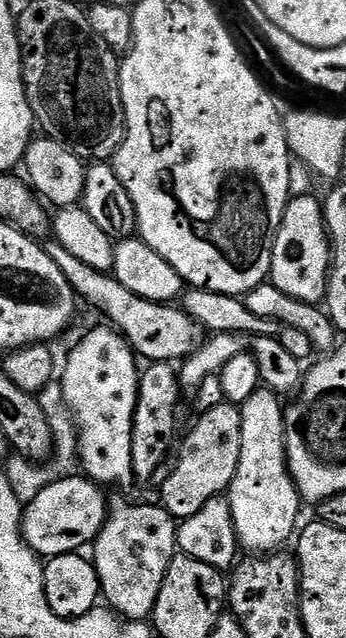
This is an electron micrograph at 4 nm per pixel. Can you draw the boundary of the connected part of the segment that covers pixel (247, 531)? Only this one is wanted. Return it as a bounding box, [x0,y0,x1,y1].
[226,387,302,554]

